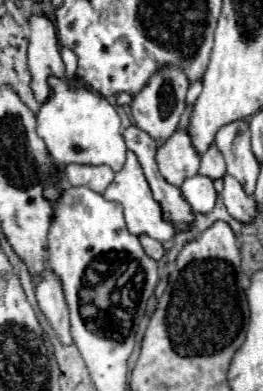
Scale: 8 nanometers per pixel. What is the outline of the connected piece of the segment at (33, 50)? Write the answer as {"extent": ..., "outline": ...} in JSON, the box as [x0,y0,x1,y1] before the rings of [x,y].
{"extent":[28,16,64,104],"outline":[[[32,16],[30,24],[30,46],[28,46],[28,68],[32,74],[30,88],[38,104],[50,96],[46,80],[50,76],[64,76],[64,62],[58,52],[58,36],[54,24],[46,16]]]}

